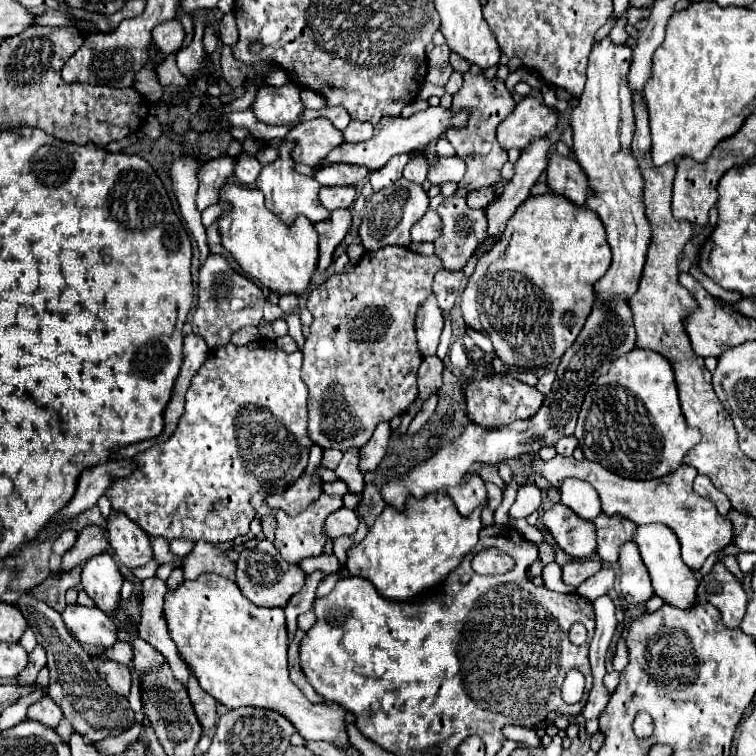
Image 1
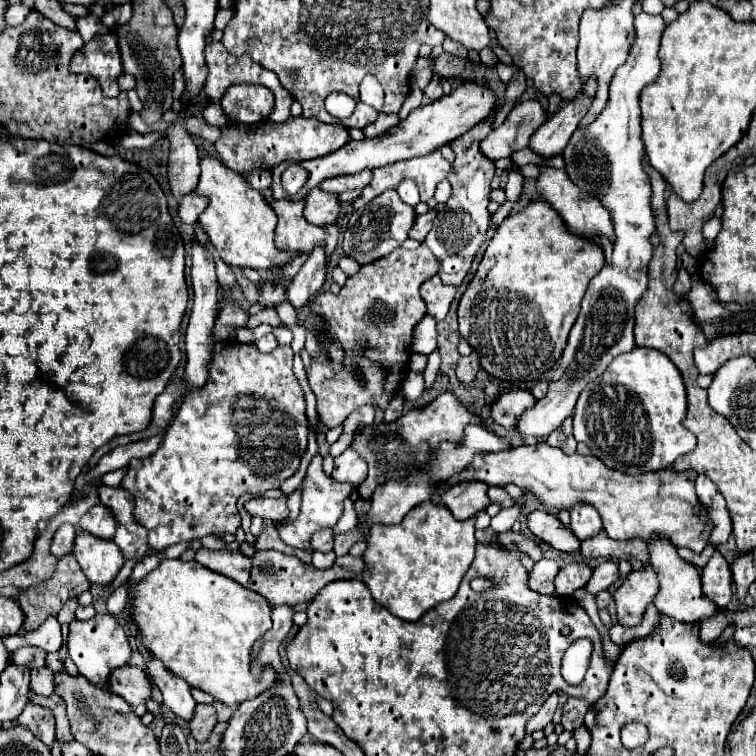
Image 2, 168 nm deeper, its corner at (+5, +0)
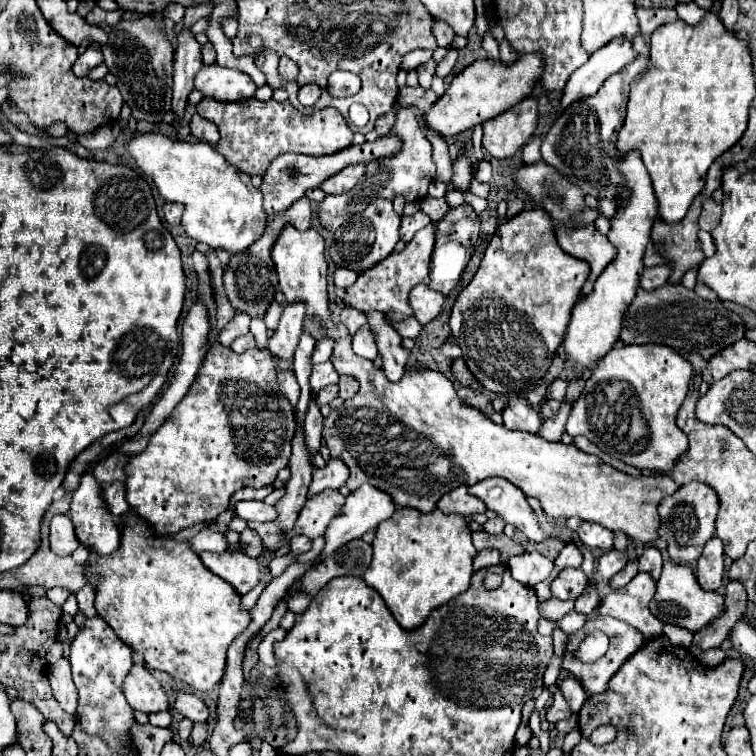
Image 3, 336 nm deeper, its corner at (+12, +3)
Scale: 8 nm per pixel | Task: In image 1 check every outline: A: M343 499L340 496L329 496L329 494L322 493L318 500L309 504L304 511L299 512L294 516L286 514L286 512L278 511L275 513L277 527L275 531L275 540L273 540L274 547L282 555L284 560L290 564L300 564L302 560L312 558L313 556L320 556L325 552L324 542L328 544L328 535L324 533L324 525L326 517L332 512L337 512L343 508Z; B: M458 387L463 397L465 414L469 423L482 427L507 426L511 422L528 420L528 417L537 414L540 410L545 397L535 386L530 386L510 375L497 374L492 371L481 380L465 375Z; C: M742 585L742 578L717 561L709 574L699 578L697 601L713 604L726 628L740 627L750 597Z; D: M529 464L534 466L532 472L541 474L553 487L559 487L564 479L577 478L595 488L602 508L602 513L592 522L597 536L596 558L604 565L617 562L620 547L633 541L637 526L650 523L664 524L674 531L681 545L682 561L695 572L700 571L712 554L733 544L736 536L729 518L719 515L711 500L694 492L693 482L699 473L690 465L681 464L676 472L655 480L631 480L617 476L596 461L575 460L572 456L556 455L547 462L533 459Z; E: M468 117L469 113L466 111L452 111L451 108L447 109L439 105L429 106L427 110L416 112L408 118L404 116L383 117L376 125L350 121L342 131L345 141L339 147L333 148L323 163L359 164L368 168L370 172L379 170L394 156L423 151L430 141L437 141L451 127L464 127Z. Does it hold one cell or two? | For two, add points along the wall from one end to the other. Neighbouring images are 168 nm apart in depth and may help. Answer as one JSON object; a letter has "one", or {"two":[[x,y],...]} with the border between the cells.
{"A":"one","B":"one","C":"one","D":{"two":[[602,513],[623,515],[637,525]]},"E":{"two":[[373,125],[372,134],[368,139],[354,142],[344,141]]}}

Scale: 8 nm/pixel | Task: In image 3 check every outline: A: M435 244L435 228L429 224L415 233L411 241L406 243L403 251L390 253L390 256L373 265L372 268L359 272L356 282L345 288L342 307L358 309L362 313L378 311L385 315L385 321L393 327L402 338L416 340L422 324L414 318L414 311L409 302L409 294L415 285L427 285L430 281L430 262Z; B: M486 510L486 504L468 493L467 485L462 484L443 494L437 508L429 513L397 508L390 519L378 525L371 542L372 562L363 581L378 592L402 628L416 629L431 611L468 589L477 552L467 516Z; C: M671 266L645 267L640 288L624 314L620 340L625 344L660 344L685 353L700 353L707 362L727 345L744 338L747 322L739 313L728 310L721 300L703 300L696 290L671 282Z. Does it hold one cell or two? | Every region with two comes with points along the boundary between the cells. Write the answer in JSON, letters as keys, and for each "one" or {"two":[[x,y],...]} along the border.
{"A":{"two":[[385,317],[387,316],[394,323],[398,323],[410,316],[413,318]]},"B":{"two":[[437,508],[446,514],[459,512],[466,517]]},"C":{"two":[[670,283],[651,290],[640,288]]}}

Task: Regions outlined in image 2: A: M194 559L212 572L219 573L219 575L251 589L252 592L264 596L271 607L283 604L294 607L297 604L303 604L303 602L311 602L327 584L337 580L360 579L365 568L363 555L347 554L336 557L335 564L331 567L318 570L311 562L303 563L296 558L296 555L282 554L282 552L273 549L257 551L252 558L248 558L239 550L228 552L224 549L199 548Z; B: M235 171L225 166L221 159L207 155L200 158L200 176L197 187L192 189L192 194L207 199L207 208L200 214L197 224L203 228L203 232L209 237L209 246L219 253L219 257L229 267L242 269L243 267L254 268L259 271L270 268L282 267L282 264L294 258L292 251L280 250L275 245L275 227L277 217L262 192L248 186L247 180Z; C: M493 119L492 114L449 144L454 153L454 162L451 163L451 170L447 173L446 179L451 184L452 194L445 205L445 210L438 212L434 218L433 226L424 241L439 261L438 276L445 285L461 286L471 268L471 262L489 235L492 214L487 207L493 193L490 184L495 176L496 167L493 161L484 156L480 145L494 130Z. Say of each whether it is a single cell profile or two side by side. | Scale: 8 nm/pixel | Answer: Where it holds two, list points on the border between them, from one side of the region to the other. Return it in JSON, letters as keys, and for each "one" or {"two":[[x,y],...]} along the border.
{"A":{"two":[[251,558],[249,581],[245,586]]},"B":"one","C":"one"}

